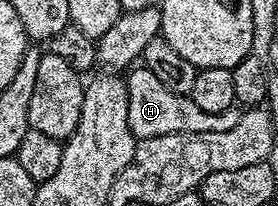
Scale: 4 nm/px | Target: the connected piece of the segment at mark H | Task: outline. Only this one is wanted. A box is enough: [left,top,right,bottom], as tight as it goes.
[125,67,240,138]

